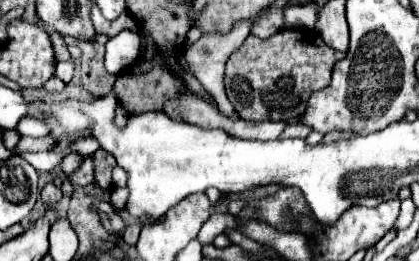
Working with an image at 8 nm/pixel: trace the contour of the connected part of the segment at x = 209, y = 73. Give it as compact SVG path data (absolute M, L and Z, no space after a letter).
M237 21L229 33L203 33L201 39L197 39L193 45L187 47L185 51L185 59L187 59L187 65L189 65L189 71L201 81L201 85L207 89L207 93L211 93L211 97L217 101L219 109L223 115L235 119L237 113L233 109L233 105L229 103L227 95L225 95L225 87L223 87L223 73L225 73L225 63L229 59L229 55L233 51L237 51L243 41L247 39L247 35L251 33L251 27L253 27L255 21Z

